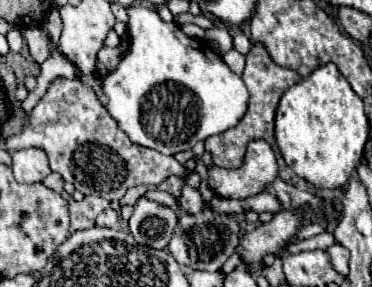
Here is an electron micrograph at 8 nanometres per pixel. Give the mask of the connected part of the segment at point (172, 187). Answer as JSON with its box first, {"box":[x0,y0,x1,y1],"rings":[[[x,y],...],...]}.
{"box":[157,177,183,199],"rings":[[[169,177],[169,179],[163,181],[157,189],[167,191],[167,193],[171,193],[175,199],[179,199],[179,197],[181,197],[181,189],[183,189],[183,177]]]}

